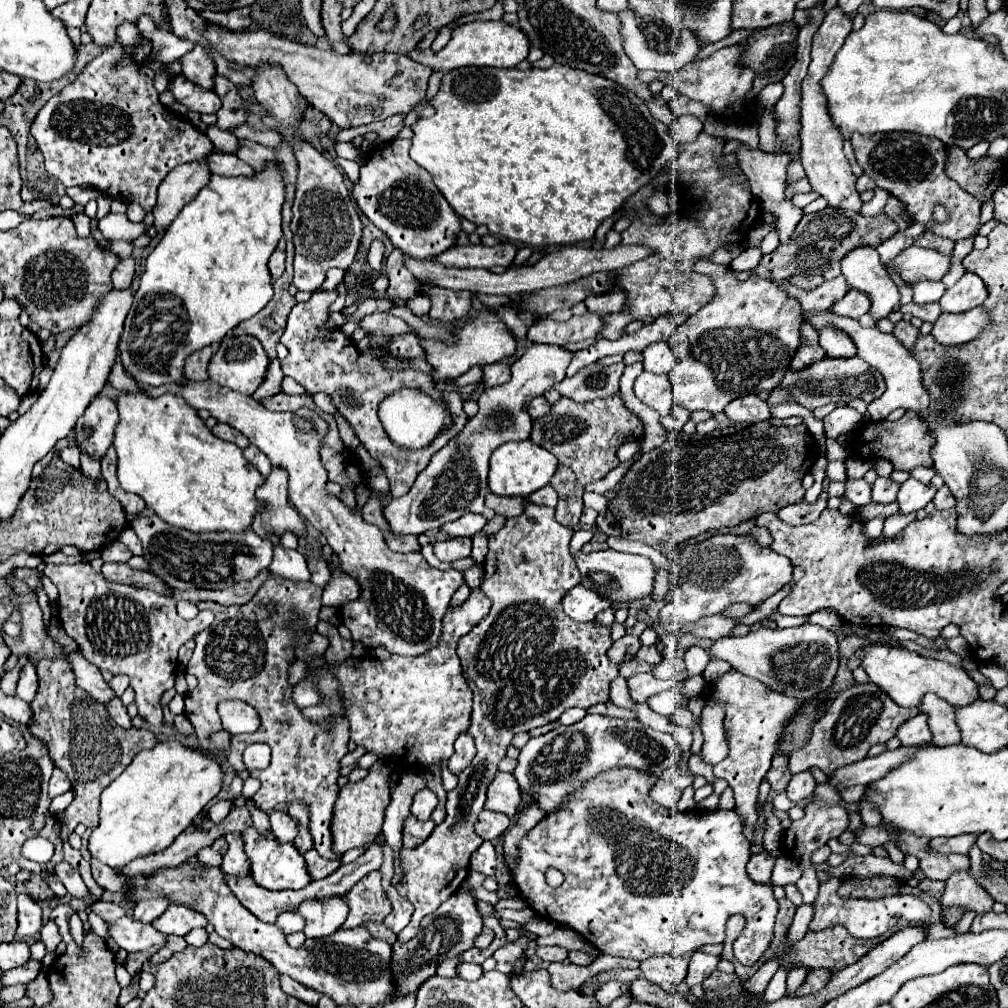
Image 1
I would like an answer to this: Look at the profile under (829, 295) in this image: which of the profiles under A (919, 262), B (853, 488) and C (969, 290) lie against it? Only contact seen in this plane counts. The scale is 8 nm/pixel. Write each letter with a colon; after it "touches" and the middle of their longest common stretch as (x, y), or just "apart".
A: apart
B: apart
C: apart

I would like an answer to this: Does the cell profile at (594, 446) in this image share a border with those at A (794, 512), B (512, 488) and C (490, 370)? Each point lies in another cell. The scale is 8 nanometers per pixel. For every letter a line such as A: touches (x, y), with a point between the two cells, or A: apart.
A: apart
B: touches (549, 451)
C: apart

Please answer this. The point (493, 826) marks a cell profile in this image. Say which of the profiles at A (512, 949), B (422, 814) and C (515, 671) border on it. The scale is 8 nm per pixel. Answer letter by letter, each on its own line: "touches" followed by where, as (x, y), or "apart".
A: apart
B: apart
C: touches (475, 824)

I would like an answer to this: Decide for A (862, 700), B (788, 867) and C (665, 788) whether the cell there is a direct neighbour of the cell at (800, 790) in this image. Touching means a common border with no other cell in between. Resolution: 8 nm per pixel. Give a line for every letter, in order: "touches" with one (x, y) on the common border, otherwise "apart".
A: touches (800, 771)
B: apart
C: apart

